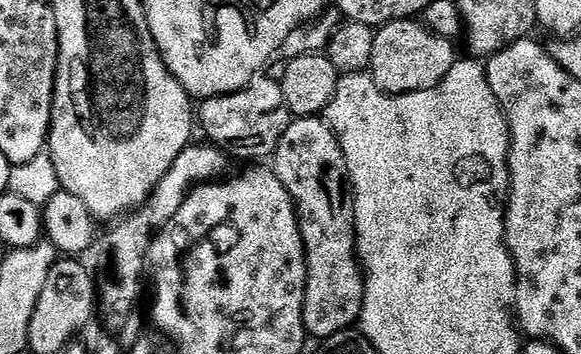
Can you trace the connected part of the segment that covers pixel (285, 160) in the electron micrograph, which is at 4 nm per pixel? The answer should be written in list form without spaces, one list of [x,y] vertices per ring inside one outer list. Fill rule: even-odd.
[[[297,117],[286,127],[270,165],[291,195],[300,224],[308,268],[304,332],[309,338],[333,337],[359,322],[364,302],[365,276],[356,256],[354,199],[342,147],[327,121]]]

